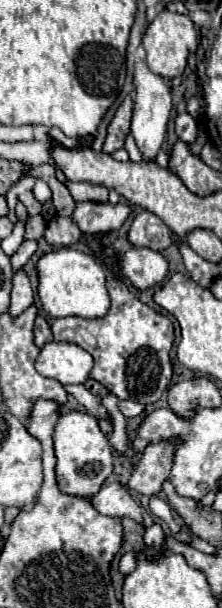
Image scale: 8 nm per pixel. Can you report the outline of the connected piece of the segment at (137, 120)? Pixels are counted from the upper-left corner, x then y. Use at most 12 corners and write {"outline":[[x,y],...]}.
{"outline":[[134,66],[132,136],[154,160],[164,142],[170,88]]}

